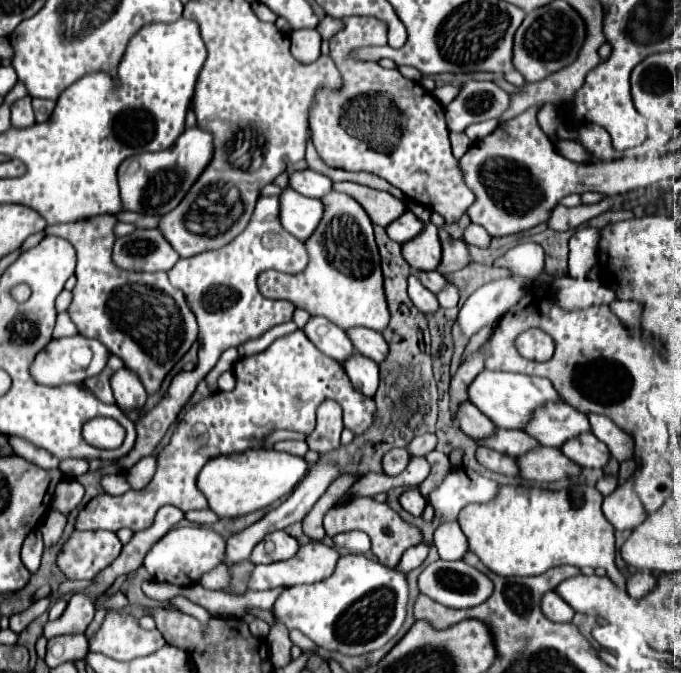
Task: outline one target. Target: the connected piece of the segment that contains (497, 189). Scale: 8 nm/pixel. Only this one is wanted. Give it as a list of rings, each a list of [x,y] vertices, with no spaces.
[[[530,107],[522,115],[504,121],[496,127],[494,133],[484,137],[482,141],[476,141],[466,155],[460,159],[460,169],[464,183],[468,189],[476,195],[476,201],[468,207],[468,217],[472,223],[482,225],[492,237],[502,237],[502,235],[512,235],[526,231],[534,225],[548,223],[552,211],[560,205],[560,201],[570,195],[570,193],[584,193],[584,191],[598,191],[602,195],[622,195],[628,191],[628,163],[622,159],[616,161],[600,161],[600,163],[574,163],[562,157],[552,141],[546,137],[546,133],[538,127],[536,123],[536,111],[540,107]]]

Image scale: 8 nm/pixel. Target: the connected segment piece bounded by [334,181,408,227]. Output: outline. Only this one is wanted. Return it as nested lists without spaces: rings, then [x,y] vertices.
[[[334,183],[334,191],[342,191],[352,195],[370,215],[370,219],[376,225],[388,227],[392,221],[396,221],[400,215],[408,211],[406,203],[402,199],[396,199],[394,195],[386,191],[378,191],[360,183]]]

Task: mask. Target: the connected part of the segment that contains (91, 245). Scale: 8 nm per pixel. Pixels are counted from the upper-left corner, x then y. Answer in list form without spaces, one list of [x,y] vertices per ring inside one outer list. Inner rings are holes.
[[[96,215],[90,219],[82,219],[82,221],[48,225],[44,231],[68,239],[78,253],[78,265],[76,265],[78,283],[72,291],[74,293],[72,305],[68,307],[68,313],[78,327],[78,333],[82,333],[84,337],[100,339],[112,355],[116,355],[124,361],[126,369],[130,369],[132,373],[136,373],[140,377],[146,393],[154,395],[160,389],[164,377],[170,373],[170,369],[182,359],[182,355],[196,341],[198,323],[184,299],[184,293],[168,281],[168,275],[164,271],[138,273],[138,271],[124,271],[114,265],[112,247],[116,241],[116,233],[114,233],[116,223],[118,223],[118,219],[114,215]]]

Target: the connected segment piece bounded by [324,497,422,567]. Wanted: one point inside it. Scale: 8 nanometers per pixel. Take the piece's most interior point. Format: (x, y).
(390, 536)

